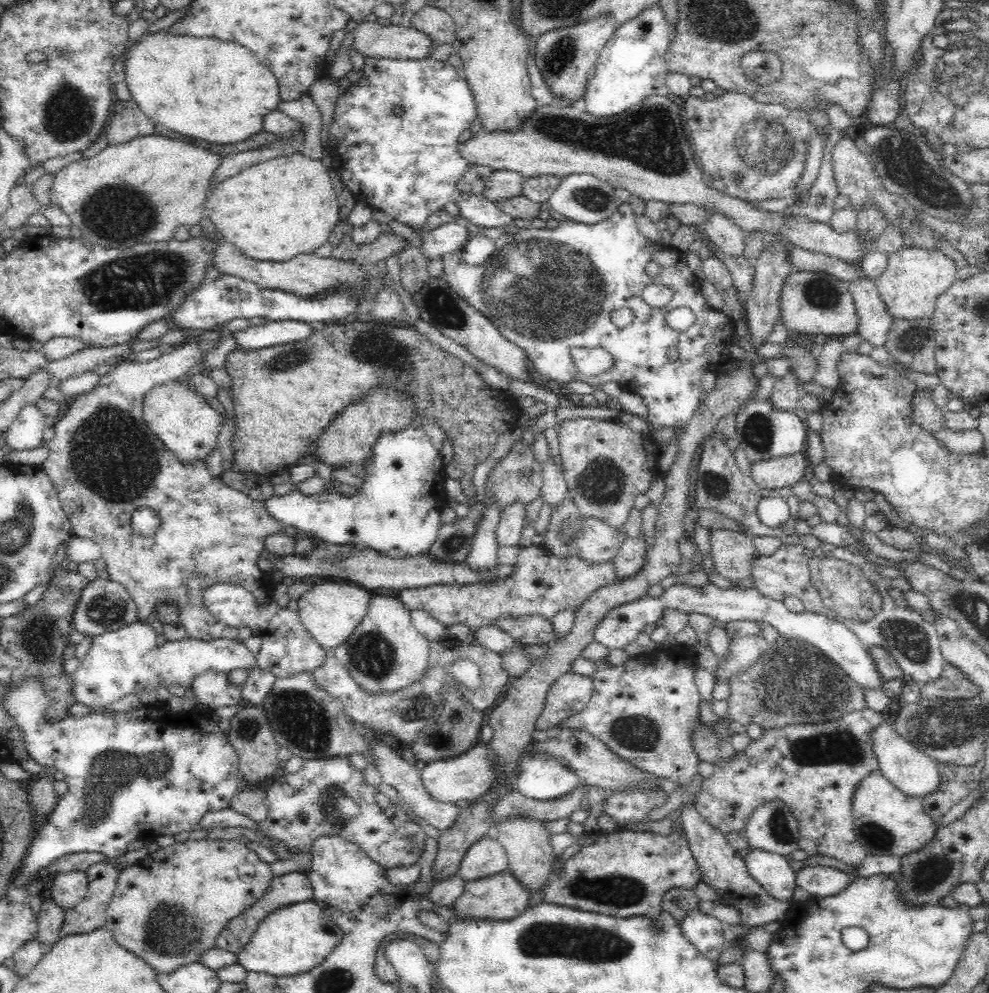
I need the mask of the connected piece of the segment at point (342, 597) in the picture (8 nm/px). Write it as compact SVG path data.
M352 583L310 585L309 590L298 600L298 615L306 631L322 648L335 649L338 645L346 643L350 634L367 614L370 598L369 590L353 585Z

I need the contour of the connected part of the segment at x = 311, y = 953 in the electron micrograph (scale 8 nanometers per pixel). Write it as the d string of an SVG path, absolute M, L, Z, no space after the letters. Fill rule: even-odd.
M297 901L266 914L244 948L236 952L236 962L247 971L267 972L272 976L300 974L320 964L344 936L343 930L324 915L324 909L316 901Z

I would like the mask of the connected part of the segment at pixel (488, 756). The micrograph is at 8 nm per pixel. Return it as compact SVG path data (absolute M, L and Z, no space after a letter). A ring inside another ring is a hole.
M479 742L461 755L451 759L440 759L422 764L421 781L426 792L434 800L452 804L458 800L470 802L478 796L486 794L492 786L496 786L498 775L492 764L494 764L494 755L490 753L490 749L486 745Z

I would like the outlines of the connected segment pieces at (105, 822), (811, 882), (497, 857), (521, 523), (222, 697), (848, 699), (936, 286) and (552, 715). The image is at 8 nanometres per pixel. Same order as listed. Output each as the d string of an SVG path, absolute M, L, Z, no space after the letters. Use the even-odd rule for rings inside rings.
M30 676L20 680L18 684L10 684L7 692L3 695L3 708L7 712L10 719L16 721L16 724L23 731L25 752L28 753L30 759L36 761L40 765L56 766L57 770L61 770L65 774L65 780L68 783L66 793L59 796L54 810L48 815L48 820L40 829L36 830L32 835L31 845L27 850L25 860L22 862L18 872L13 876L12 884L14 886L22 886L32 882L34 878L42 877L41 869L48 866L52 860L64 856L64 854L72 854L72 852L101 852L107 856L107 860L113 860L116 857L121 857L126 851L127 846L137 838L148 841L154 841L157 837L173 836L179 832L198 829L198 822L206 812L228 808L230 801L234 798L239 788L242 788L245 782L242 782L239 772L238 755L234 751L234 747L230 744L227 737L220 732L218 723L208 719L208 711L190 711L188 714L176 713L170 717L164 717L162 722L158 719L150 720L150 718L132 718L128 714L132 711L117 712L115 715L108 715L106 711L98 712L97 714L89 713L82 717L66 716L54 722L46 722L44 713L50 705L50 699L42 686L42 681L39 676Z
M803 866L795 872L796 886L820 897L842 892L851 880L851 874L828 866Z
M491 834L475 841L460 860L458 872L466 881L508 869L507 852Z
M516 500L502 510L497 528L498 544L506 544L506 546L517 546L519 544L521 530L526 524L527 504L528 502Z
M206 671L198 675L190 684L190 693L195 693L197 701L210 707L210 711L219 706L238 706L243 702L240 686L232 685L226 679L226 673L216 674Z
M779 637L769 645L759 660L745 671L734 673L729 678L730 697L726 718L743 725L759 724L762 729L782 728L789 724L823 723L842 718L845 714L863 710L867 705L863 688L835 662L822 654L810 643Z
M904 245L889 253L886 270L874 283L887 311L895 319L931 318L938 296L958 280L957 269L954 259L935 248L926 250Z
M572 670L552 682L545 706L535 722L535 728L546 730L556 726L574 713L582 711L591 700L593 679Z

